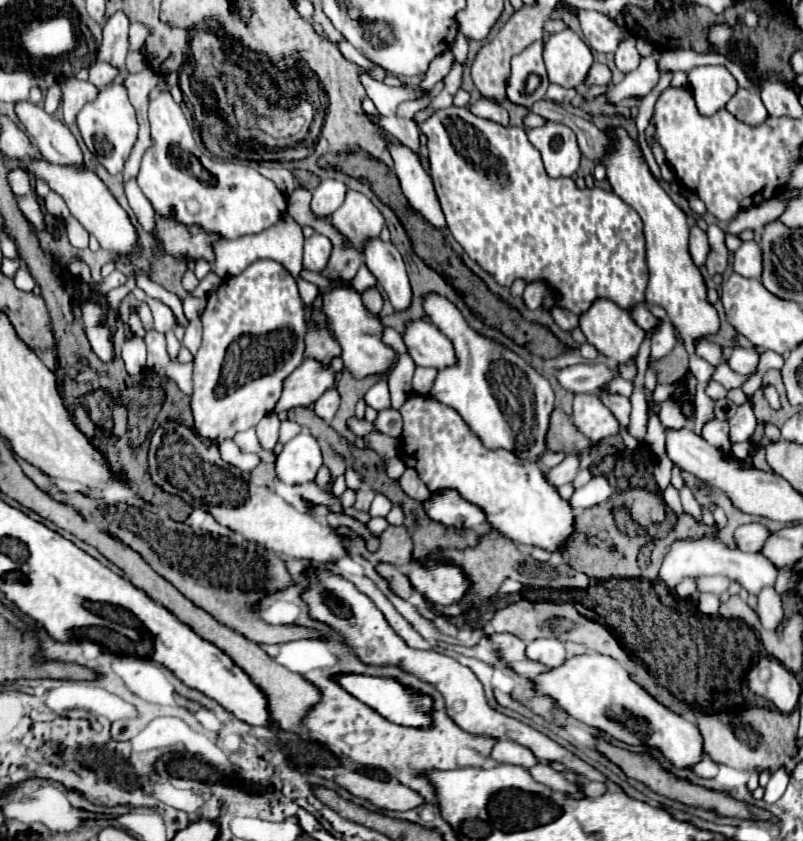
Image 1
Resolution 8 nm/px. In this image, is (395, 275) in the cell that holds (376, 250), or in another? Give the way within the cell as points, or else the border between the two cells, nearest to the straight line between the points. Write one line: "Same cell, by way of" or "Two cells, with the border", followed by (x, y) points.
Same cell, by way of (383, 263)

